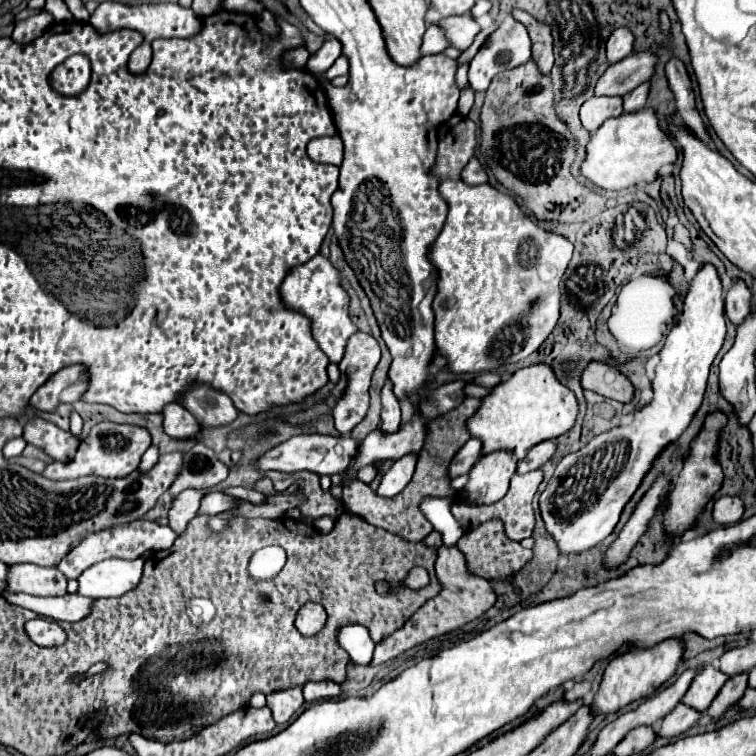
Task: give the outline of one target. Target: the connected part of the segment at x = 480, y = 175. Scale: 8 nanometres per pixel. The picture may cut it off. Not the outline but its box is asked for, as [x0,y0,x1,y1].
[460,158,488,184]

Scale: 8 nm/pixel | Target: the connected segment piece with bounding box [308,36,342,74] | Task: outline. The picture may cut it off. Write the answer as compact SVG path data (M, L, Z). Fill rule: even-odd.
M330 36L330 38L326 38L326 42L322 44L322 48L320 48L316 54L310 56L310 60L308 60L308 70L310 70L312 74L324 72L324 70L328 70L328 68L336 62L336 58L338 58L340 54L342 54L340 42Z

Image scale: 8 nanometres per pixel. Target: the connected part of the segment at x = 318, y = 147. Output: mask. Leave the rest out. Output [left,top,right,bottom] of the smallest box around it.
[308,136,342,164]

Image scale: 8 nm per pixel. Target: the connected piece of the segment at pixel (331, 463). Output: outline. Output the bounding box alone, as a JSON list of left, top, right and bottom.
[254,434,356,474]

